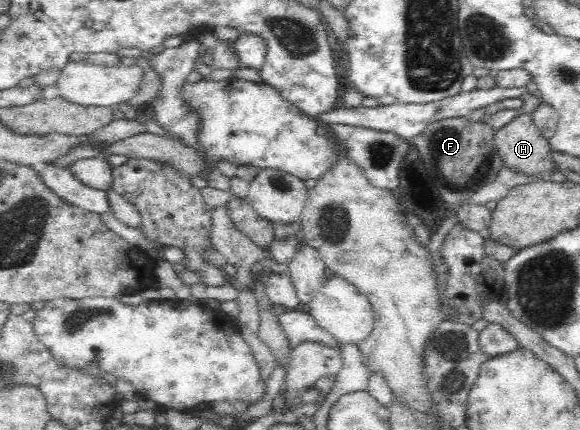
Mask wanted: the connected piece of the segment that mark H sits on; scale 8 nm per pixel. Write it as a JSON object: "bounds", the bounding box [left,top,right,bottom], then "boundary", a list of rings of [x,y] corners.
{"bounds":[494,112,557,180],"boundary":[[[522,112],[511,123],[494,132],[494,149],[501,159],[502,166],[512,173],[519,173],[536,180],[550,180],[557,169],[550,159],[550,142],[544,139],[531,121],[531,114]]]}

